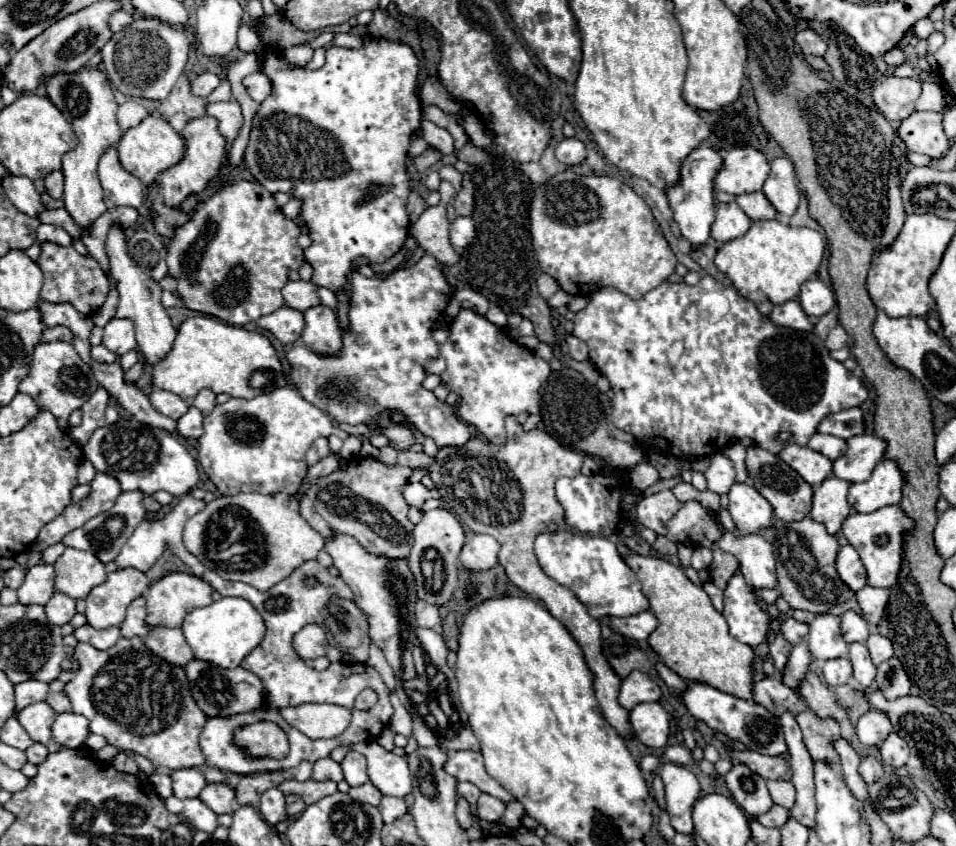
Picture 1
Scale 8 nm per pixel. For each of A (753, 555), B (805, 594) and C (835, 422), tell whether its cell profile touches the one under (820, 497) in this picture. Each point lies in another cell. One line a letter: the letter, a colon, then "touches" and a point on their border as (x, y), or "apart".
A: apart
B: touches (822, 524)
C: apart

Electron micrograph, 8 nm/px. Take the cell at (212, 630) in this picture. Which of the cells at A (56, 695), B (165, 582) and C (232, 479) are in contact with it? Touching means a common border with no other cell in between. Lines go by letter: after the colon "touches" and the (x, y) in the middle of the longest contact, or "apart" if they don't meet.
A: apart
B: touches (195, 608)
C: apart

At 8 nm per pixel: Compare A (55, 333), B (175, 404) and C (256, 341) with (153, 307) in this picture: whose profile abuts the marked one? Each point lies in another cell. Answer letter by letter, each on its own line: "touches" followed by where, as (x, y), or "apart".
A: apart
B: apart
C: touches (169, 352)

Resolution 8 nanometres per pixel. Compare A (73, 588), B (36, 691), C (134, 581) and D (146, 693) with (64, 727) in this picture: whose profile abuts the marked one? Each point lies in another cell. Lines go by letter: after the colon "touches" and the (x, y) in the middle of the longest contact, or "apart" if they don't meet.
A: apart
B: apart
C: apart
D: touches (84, 716)

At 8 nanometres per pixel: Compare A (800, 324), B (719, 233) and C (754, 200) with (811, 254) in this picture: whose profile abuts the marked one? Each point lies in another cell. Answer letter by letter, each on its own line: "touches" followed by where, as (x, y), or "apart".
A: touches (786, 301)
B: touches (737, 236)
C: touches (766, 219)

